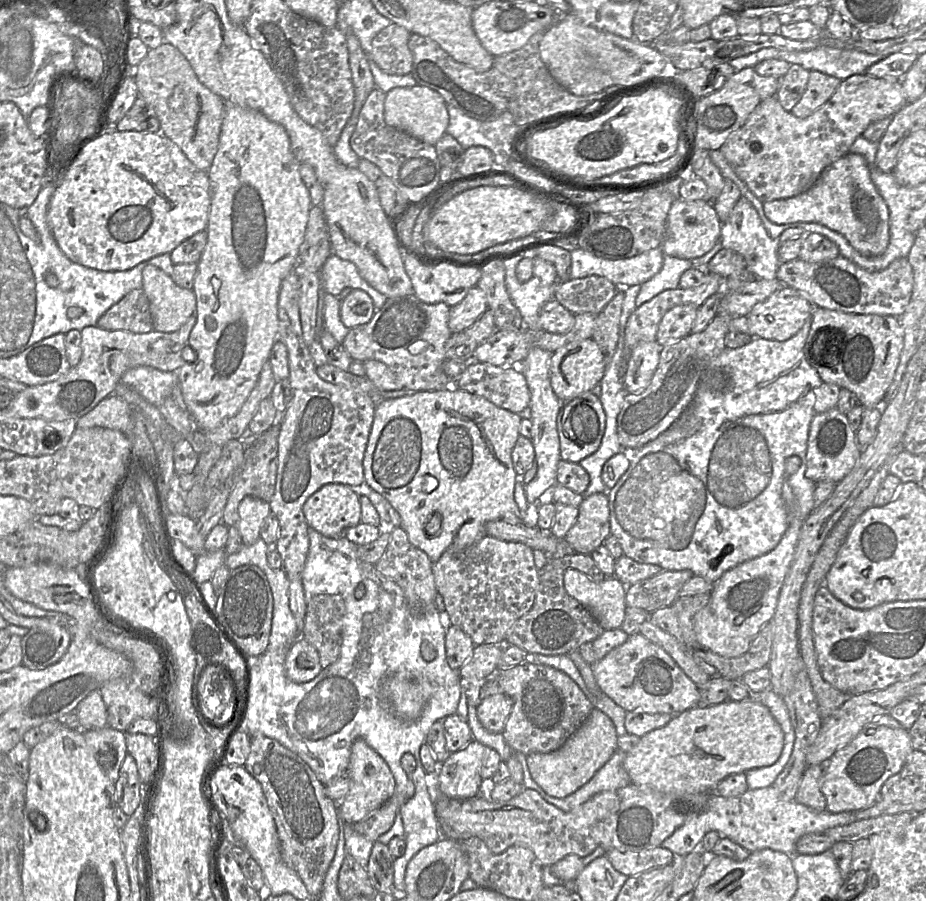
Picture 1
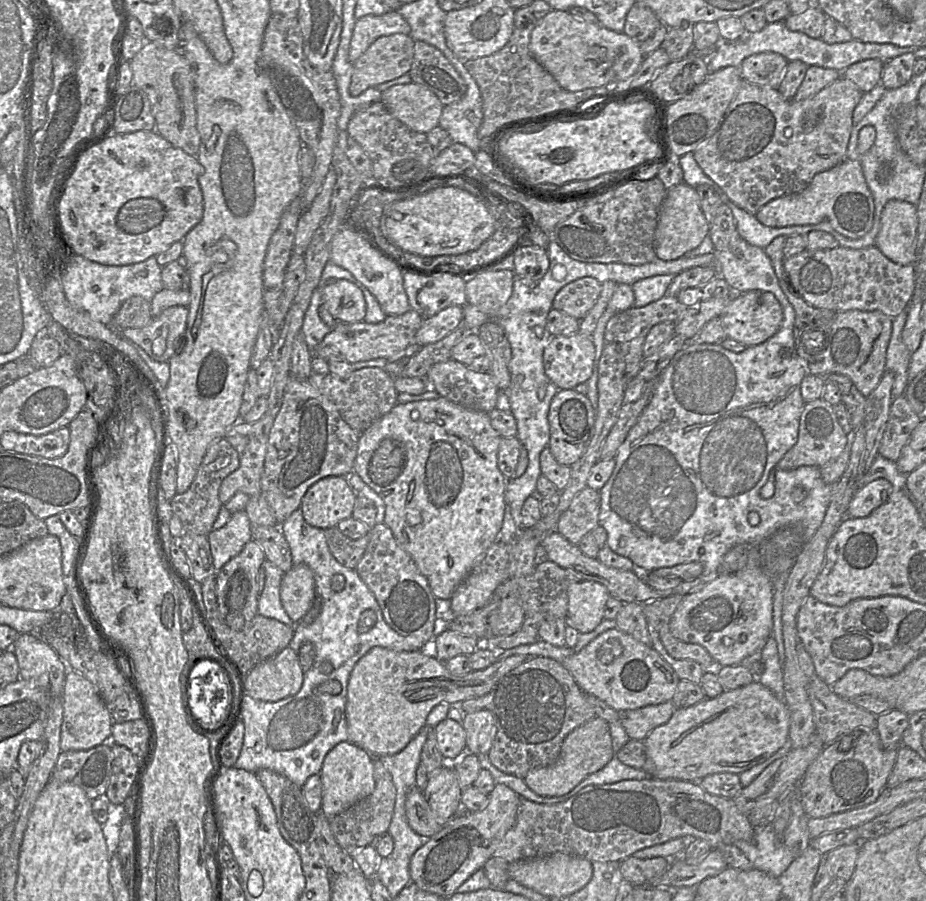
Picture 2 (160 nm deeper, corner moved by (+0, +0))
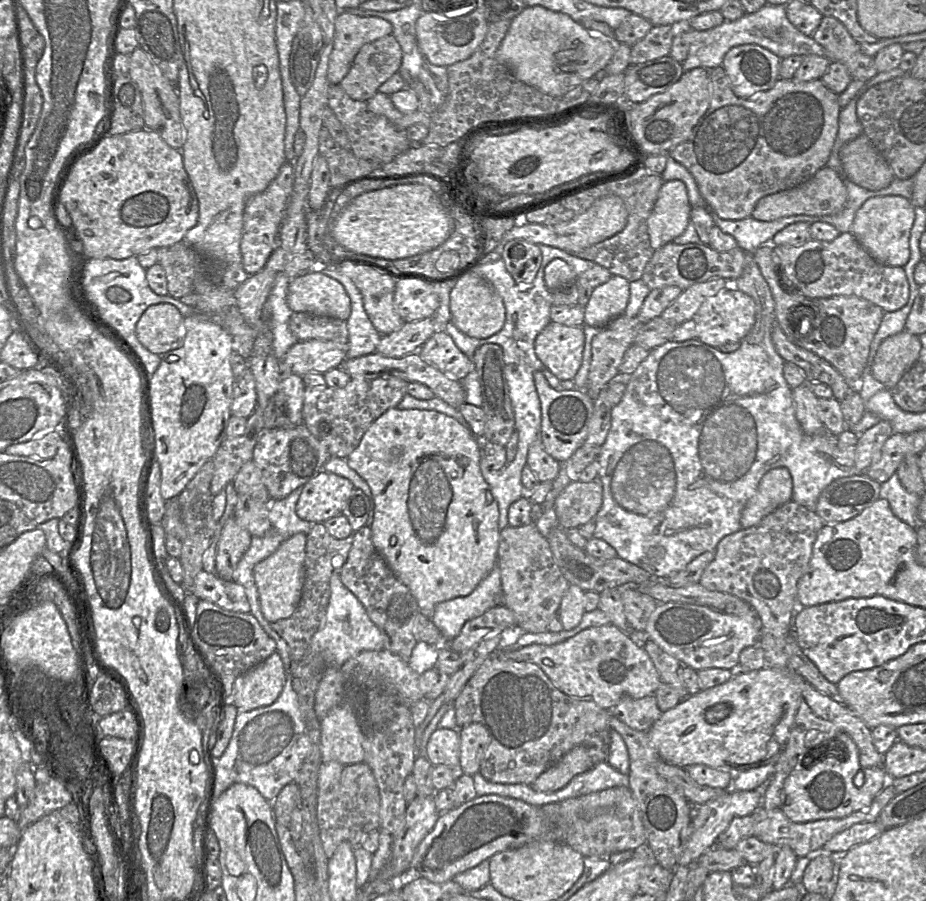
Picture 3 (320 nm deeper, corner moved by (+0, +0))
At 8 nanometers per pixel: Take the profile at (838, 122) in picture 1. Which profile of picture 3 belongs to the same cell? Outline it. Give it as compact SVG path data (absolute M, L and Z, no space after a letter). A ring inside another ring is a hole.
M722 66L708 69L708 74L711 82L711 100L708 110L692 129L689 136L666 154L691 173L697 183L700 194L705 200L706 207L715 216L723 220L740 220L750 217L756 203L762 197L794 188L810 179L819 169L827 166L826 164L838 133L841 106L839 105L838 94L828 89L820 79L802 82L797 81L794 77L792 79L779 78L771 89L750 98L739 98L733 92L730 79Z

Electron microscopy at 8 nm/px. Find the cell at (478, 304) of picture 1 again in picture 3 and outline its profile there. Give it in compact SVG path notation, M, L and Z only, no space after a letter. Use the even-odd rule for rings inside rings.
M432 317L416 322L405 322L399 330L382 335L376 353L393 358L417 352L438 330Z

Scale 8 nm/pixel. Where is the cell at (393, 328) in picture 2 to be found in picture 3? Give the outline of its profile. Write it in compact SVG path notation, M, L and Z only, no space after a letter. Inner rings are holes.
M305 340L294 344L281 359L282 377L295 374L303 377L307 373L324 374L340 367L347 359L347 343L329 340Z

